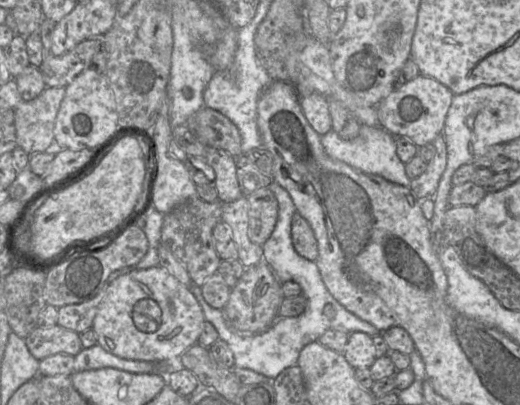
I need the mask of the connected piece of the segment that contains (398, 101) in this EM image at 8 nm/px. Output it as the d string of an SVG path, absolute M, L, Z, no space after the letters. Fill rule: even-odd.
M419 74L406 84L394 87L377 106L380 127L394 137L408 137L418 148L442 134L454 94L437 80Z

